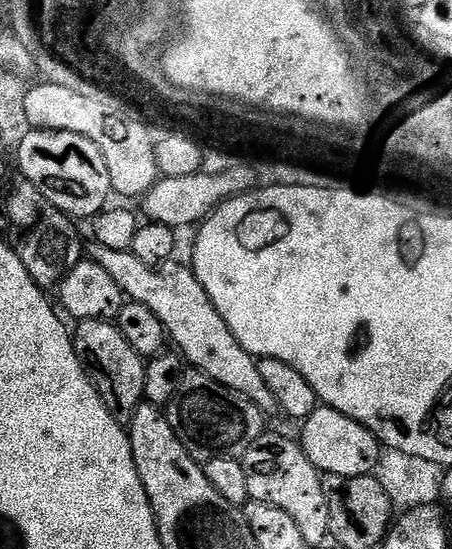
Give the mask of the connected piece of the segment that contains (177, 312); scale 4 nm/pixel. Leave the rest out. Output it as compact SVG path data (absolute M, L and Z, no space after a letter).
M97 244L91 246L91 250L90 247L88 250L89 257L96 264L100 264L100 268L104 268L104 272L112 276L112 280L116 280L129 301L144 304L144 308L148 308L148 312L152 312L152 316L160 320L169 341L178 345L175 346L177 353L197 373L224 384L224 388L232 388L232 392L240 392L240 396L252 400L252 404L256 404L256 408L260 408L263 415L279 413L276 396L268 392L268 384L264 384L260 376L254 355L242 347L236 336L232 336L232 328L228 328L224 316L220 316L216 304L212 304L208 292L204 292L204 284L200 284L193 269L186 267L185 270L182 266L170 264L160 267L146 266L141 260L136 260L136 256L129 250L104 248Z

